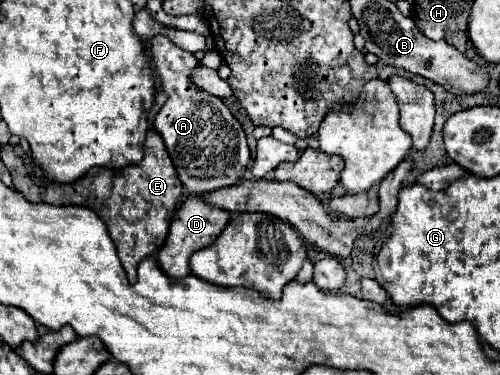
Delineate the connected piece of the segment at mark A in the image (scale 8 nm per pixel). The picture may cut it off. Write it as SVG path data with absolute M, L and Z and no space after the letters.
M165 34L153 36L149 54L155 72L159 74L161 90L167 94L167 102L155 116L153 126L163 136L183 186L193 194L207 194L223 186L237 184L243 178L251 158L247 138L223 100L191 82L191 72L193 68L199 68L201 62L191 52L179 50Z

